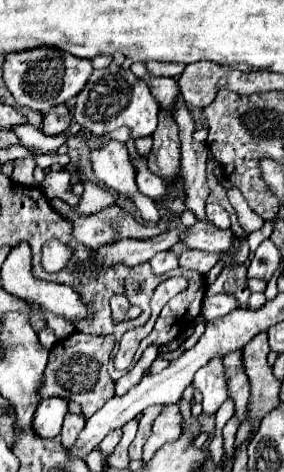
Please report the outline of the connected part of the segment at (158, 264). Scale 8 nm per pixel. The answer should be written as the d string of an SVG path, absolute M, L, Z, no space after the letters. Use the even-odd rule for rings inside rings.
M162 251L150 261L150 265L152 265L152 273L156 273L156 275L168 273L178 267L178 255L174 251Z

